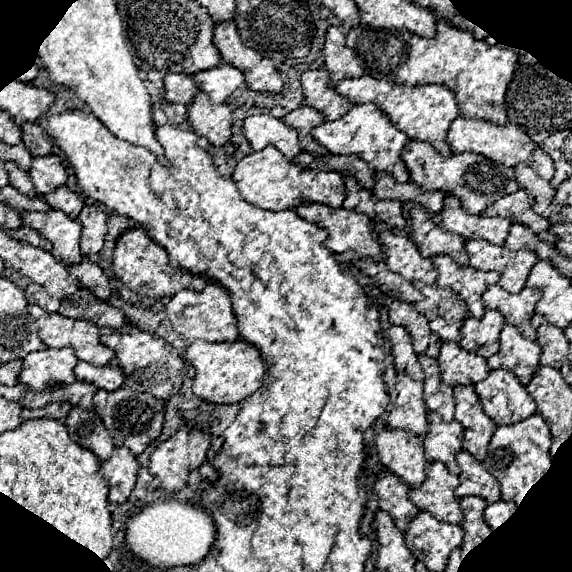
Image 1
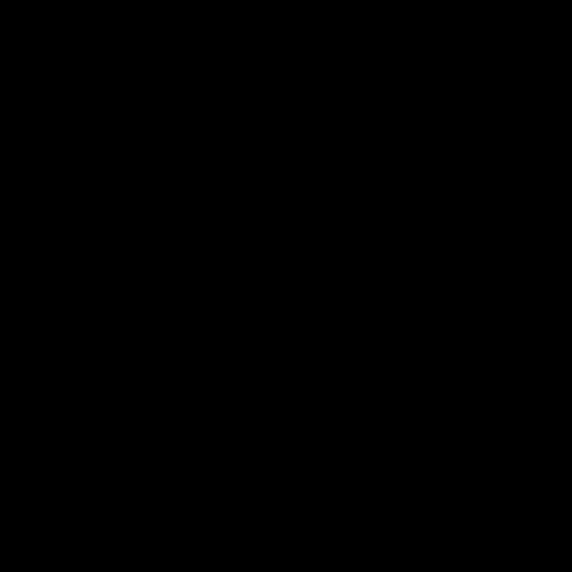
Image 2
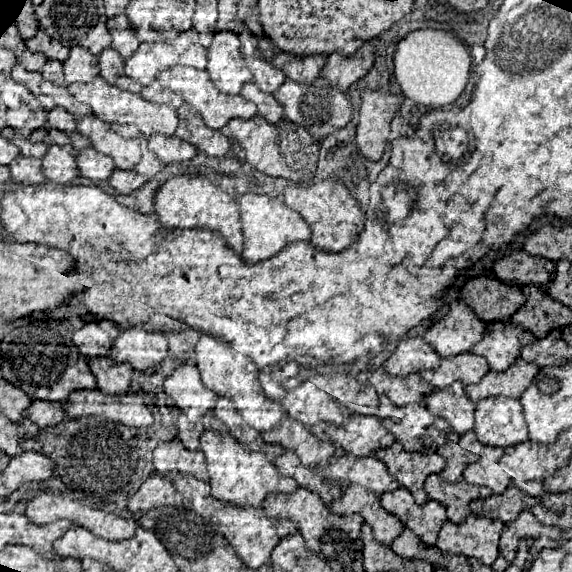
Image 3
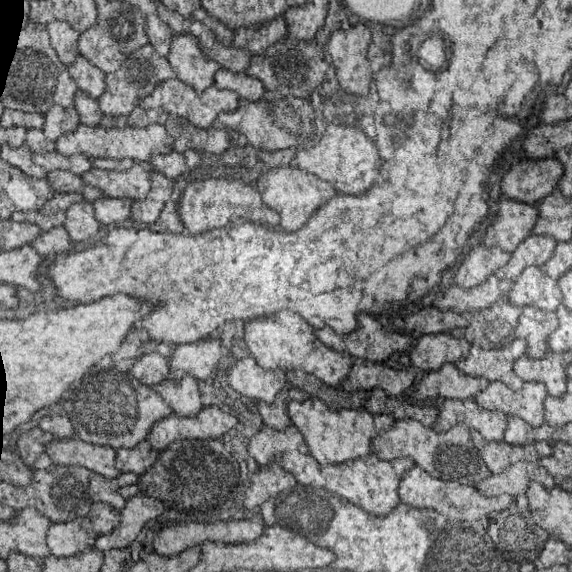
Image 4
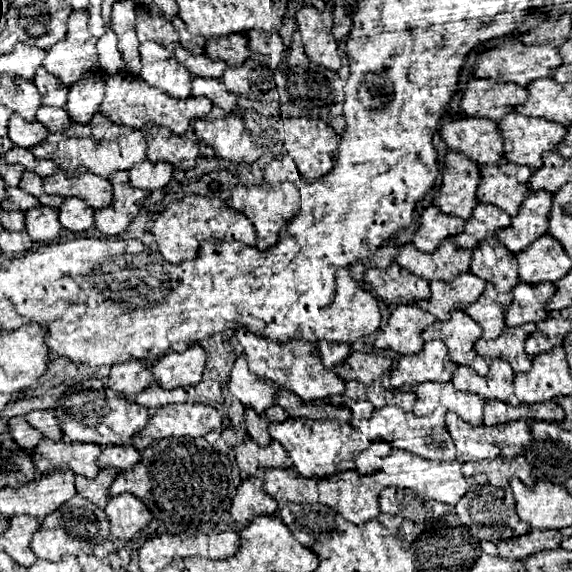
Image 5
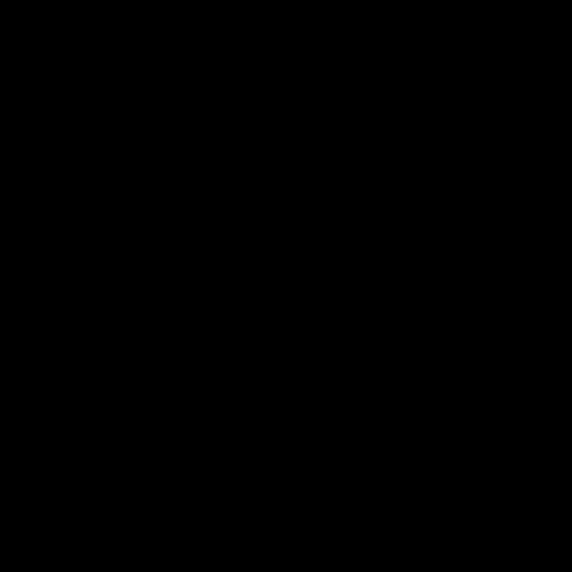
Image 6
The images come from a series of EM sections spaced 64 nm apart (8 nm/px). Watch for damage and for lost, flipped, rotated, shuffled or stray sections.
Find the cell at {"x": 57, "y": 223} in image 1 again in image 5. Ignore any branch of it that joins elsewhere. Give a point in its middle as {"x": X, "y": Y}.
{"x": 97, "y": 191}

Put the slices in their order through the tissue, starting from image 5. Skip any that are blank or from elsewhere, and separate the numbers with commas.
5, 3, 4, 1

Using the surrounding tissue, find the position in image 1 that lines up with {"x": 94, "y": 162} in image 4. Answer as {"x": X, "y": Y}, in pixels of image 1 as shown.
{"x": 21, "y": 229}

